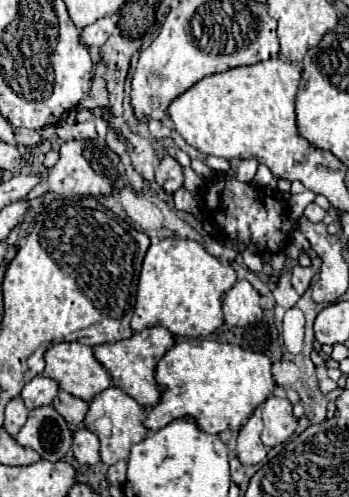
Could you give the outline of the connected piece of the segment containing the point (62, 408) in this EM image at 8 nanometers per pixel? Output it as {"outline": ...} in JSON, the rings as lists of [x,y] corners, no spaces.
{"outline":[[[65,391],[57,393],[57,399],[53,399],[51,407],[71,425],[79,425],[85,419],[85,413],[89,409],[89,405],[83,399],[77,399]]]}

